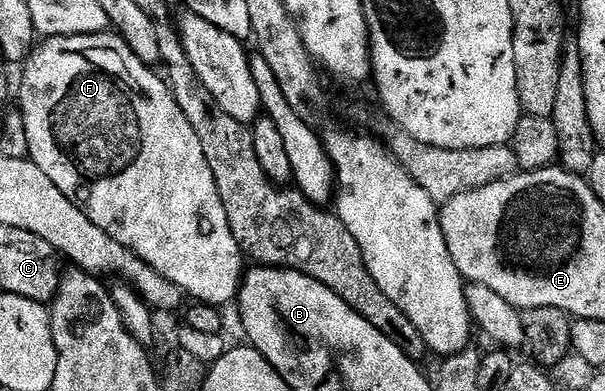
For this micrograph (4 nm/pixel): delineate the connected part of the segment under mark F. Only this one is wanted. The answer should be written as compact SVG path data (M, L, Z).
M116 32L46 37L41 43L43 43L42 46L38 45L32 51L23 66L25 83L21 86L19 113L25 120L25 135L29 145L28 157L47 175L47 180L51 180L55 188L59 188L59 192L66 194L71 201L84 210L86 216L99 229L110 234L115 241L126 246L128 250L132 250L163 277L180 287L188 297L190 294L191 297L198 298L209 306L225 306L228 302L236 303L241 292L243 275L247 270L247 265L245 266L247 258L233 235L227 208L215 184L215 176L203 152L203 144L199 144L199 136L195 128L191 128L187 116L183 114L181 106L173 98L172 89L167 85L166 79L152 74L149 71L152 69L133 55L133 49Z

